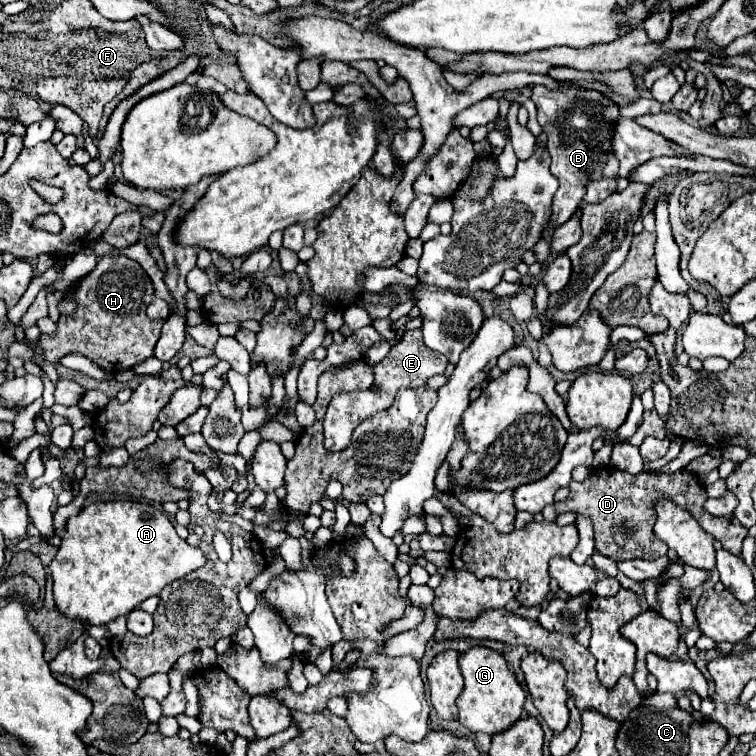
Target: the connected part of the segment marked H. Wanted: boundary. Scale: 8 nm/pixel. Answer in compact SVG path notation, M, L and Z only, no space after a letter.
M126 255L102 257L96 269L86 275L74 291L74 301L78 303L76 315L60 317L56 335L40 335L36 345L42 349L48 363L62 359L66 353L82 353L112 375L122 369L132 369L152 357L154 345L160 337L162 321L150 321L144 317L146 303L150 303L152 297L152 281L136 261Z

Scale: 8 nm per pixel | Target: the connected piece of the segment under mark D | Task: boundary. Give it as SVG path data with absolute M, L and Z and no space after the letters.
M600 467L592 469L590 475L578 483L570 483L570 495L554 503L556 513L584 513L592 519L594 525L594 541L596 541L596 551L604 557L610 557L612 561L624 561L624 559L658 559L666 555L668 546L656 539L652 527L656 523L656 511L654 505L662 499L668 497L672 503L678 507L684 507L690 511L690 515L700 523L704 531L708 531L714 539L722 543L726 551L730 551L736 557L742 557L742 541L746 537L746 527L736 519L736 517L712 517L704 511L704 501L706 489L700 483L700 479L688 471L676 471L670 475L664 473L638 473L630 475L626 471L620 471L616 467Z

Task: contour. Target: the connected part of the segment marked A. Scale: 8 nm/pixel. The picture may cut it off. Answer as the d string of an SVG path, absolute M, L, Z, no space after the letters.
M98 501L84 507L78 515L68 519L62 545L50 563L54 579L54 601L60 613L70 619L88 621L92 625L106 625L108 621L128 615L144 599L158 595L164 585L206 565L202 549L188 545L174 531L174 525L164 511L154 503L144 501Z

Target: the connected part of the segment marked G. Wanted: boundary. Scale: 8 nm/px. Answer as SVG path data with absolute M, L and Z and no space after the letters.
M472 647L464 655L460 655L458 665L464 677L464 691L456 705L460 709L458 721L464 727L468 727L474 733L482 731L488 735L496 735L520 719L526 693L518 685L516 675L510 671L506 659L500 653L488 647Z

